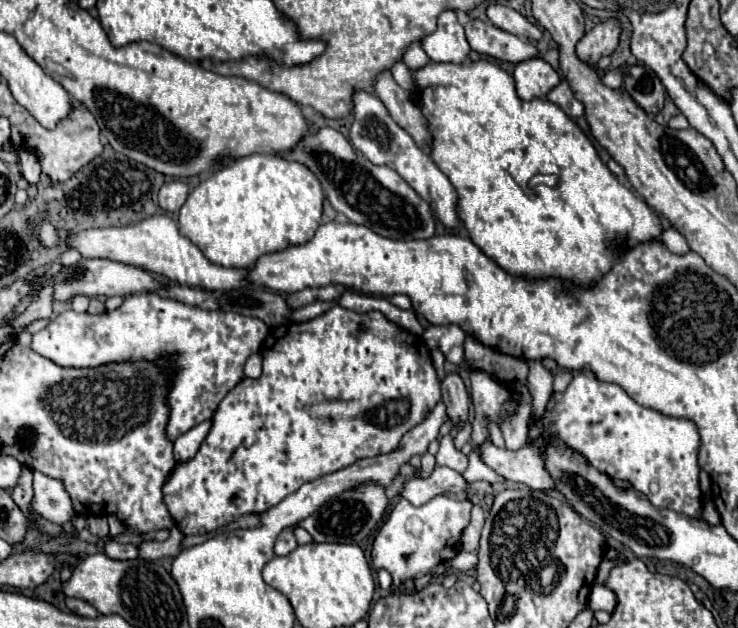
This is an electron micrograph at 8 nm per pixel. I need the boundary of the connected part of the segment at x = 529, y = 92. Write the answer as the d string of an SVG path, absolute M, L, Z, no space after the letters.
M540 58L520 62L514 70L516 92L522 100L546 98L546 94L560 84L560 76L552 70L552 66Z

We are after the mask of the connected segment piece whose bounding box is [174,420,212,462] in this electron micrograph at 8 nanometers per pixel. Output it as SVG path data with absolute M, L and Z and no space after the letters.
M206 420L206 422L194 426L192 430L188 430L186 434L182 434L180 438L174 440L174 458L176 458L176 462L190 460L198 452L198 448L200 448L204 436L208 434L210 426L212 426L212 422Z

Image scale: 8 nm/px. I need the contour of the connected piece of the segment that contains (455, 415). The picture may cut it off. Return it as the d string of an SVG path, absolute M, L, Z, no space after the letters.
M448 374L442 382L442 402L446 404L448 420L462 428L468 420L468 392L458 374Z

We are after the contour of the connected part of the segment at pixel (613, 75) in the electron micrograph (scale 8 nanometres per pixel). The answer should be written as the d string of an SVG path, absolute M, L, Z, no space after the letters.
M623 65L614 70L608 70L608 72L602 76L602 82L612 89L620 88L623 82L624 72L626 72L625 66L627 65Z

